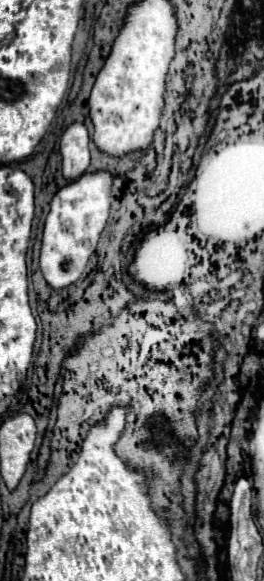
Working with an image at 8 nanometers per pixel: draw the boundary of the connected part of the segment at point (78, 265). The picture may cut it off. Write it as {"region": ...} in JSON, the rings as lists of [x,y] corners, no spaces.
{"region":[[[84,173],[80,179],[68,183],[68,187],[62,187],[50,201],[50,213],[44,223],[40,249],[40,269],[50,287],[64,289],[82,277],[88,259],[98,245],[100,233],[108,223],[110,185],[112,179],[108,173]]]}

